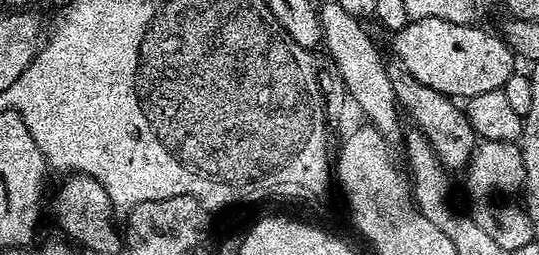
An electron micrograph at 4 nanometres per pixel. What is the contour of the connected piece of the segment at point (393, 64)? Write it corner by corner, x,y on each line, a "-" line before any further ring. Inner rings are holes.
398,59
390,60
387,64
386,75
393,86
394,94
397,95
402,112
411,116
410,124
419,129
429,139
433,151
439,162
448,171
462,170
471,159
471,152
477,144
477,138
473,127
469,123
466,112
459,109
454,100
433,91
433,87
425,87
419,80
413,79
413,75

